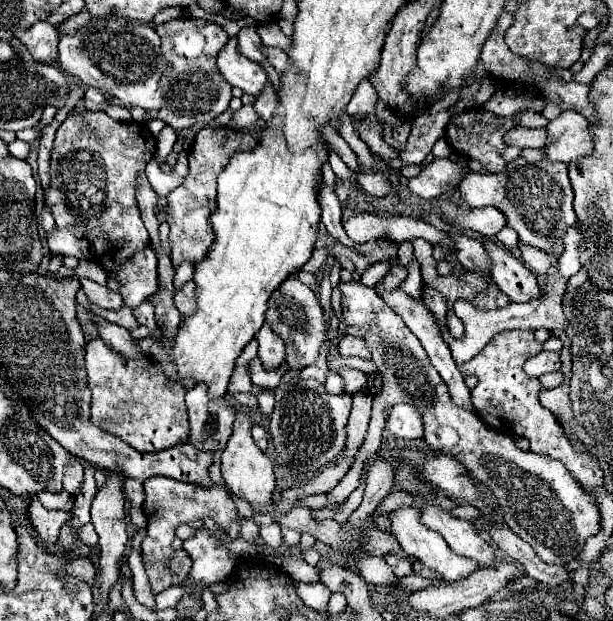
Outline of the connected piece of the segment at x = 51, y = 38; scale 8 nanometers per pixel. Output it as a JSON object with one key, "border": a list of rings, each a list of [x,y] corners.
{"border":[[[36,22],[30,30],[18,34],[18,40],[30,50],[34,60],[44,64],[58,60],[58,32],[48,22]]]}

